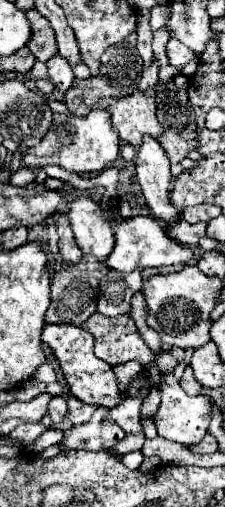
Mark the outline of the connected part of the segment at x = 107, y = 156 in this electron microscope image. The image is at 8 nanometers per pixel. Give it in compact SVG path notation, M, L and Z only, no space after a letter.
M91 110L87 116L75 116L75 114L53 114L53 124L47 136L39 142L39 146L45 148L59 148L51 156L39 156L33 148L29 148L23 156L23 164L27 168L41 168L45 164L57 164L69 172L101 172L111 162L119 158L119 136L115 130L111 130L111 116L105 110Z

